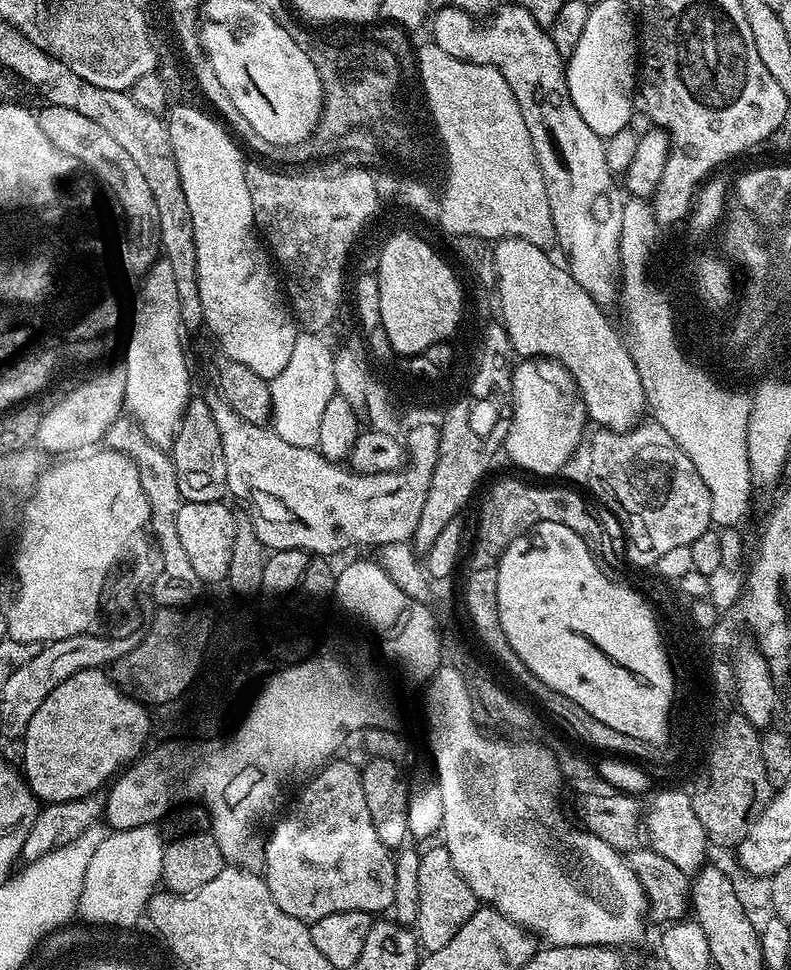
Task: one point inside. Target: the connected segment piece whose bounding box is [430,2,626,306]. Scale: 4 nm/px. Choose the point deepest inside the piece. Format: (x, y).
(583, 194)

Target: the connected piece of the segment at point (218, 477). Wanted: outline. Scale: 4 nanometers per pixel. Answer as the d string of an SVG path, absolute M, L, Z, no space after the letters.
M189 399L184 415L176 427L176 437L172 442L170 455L174 462L174 474L178 474L178 490L184 502L221 502L228 492L226 482L226 458L222 455L222 434L218 434L218 425L214 422L214 414L210 414L207 399Z

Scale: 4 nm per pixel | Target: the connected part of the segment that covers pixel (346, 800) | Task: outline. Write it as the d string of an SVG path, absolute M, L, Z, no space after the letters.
M340 759L329 760L299 789L296 805L285 814L284 820L275 821L276 829L273 832L271 829L264 845L262 875L270 894L274 894L274 902L278 902L286 914L305 922L343 912L384 914L394 902L396 861L393 853L382 846L374 824L370 822L370 810L366 806L366 797L362 795L360 768Z

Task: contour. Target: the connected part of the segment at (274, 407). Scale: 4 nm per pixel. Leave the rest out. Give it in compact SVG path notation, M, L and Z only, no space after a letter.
M301 331L294 342L294 354L290 354L286 370L282 370L282 374L270 381L270 427L278 438L282 438L282 442L290 442L290 446L316 448L318 425L322 413L326 410L326 402L330 402L330 398L337 395L332 357L334 348L333 345L328 345L324 338L323 335L314 332Z

